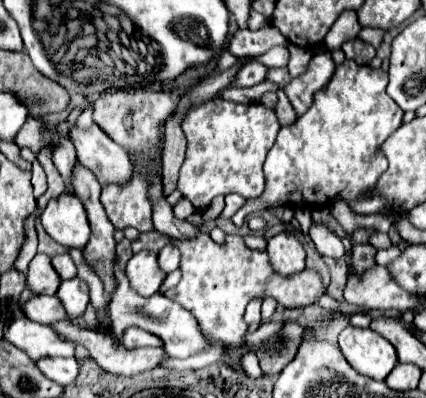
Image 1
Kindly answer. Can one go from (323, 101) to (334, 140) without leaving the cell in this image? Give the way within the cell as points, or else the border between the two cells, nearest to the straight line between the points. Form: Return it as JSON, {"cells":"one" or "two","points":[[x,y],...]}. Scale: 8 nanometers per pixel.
{"cells":"one","points":[[330,121]]}

